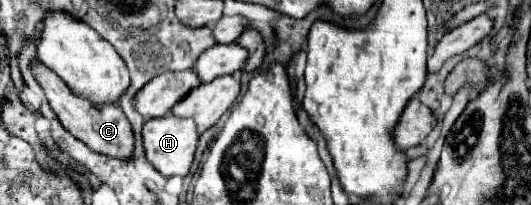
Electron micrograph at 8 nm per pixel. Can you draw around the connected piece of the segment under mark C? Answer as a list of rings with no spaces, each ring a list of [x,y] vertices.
[[[35,62],[33,64],[33,72],[41,84],[41,88],[47,94],[47,100],[53,108],[53,112],[57,114],[59,122],[63,124],[63,128],[67,132],[71,132],[73,136],[77,136],[81,142],[85,142],[91,150],[111,156],[111,158],[121,158],[121,160],[129,160],[133,154],[133,146],[135,146],[135,138],[133,138],[133,130],[129,126],[129,120],[125,118],[123,110],[119,106],[93,106],[91,102],[75,96],[69,86],[57,76],[53,74],[53,70],[49,70],[45,64]]]

